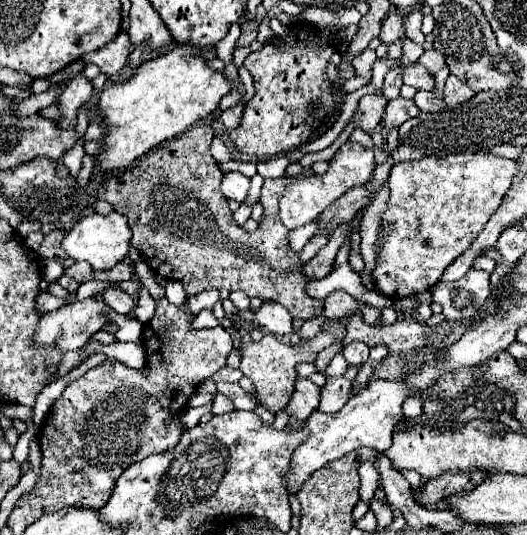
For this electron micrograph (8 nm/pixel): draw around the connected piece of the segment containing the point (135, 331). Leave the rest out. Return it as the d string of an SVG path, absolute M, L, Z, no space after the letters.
M110 309L104 312L109 322L115 322L118 326L116 338L120 342L142 342L142 323L136 319L118 314Z

